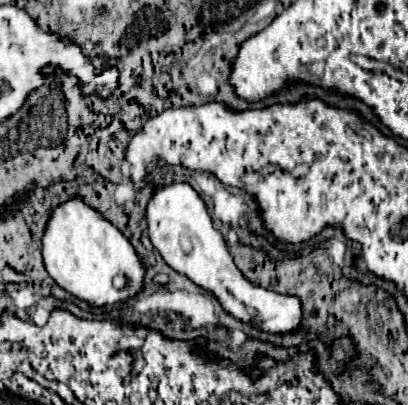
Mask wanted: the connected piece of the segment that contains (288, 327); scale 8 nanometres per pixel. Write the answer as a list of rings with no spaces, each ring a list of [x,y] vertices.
[[[186,182],[158,186],[146,206],[148,238],[166,264],[178,274],[188,276],[200,288],[212,292],[226,312],[242,322],[250,322],[266,332],[294,332],[302,322],[302,308],[296,296],[278,294],[250,284],[232,262],[222,234],[216,230],[204,200]]]

